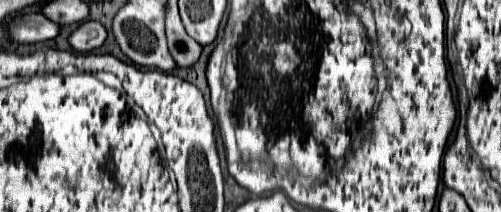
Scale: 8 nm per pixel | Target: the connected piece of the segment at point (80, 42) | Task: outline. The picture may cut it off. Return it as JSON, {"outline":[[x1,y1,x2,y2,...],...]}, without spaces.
{"outline":[[84,21,72,35,70,35,70,45,76,51,92,51,104,45,108,37,108,31,102,23,98,21]]}

